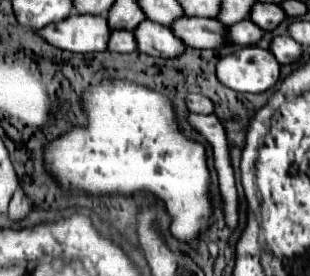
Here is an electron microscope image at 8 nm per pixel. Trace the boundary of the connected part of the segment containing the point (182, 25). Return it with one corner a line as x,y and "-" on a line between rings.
176,18
170,24
170,30
176,38
182,38
182,42
188,48
222,48
222,26
218,20
212,18

